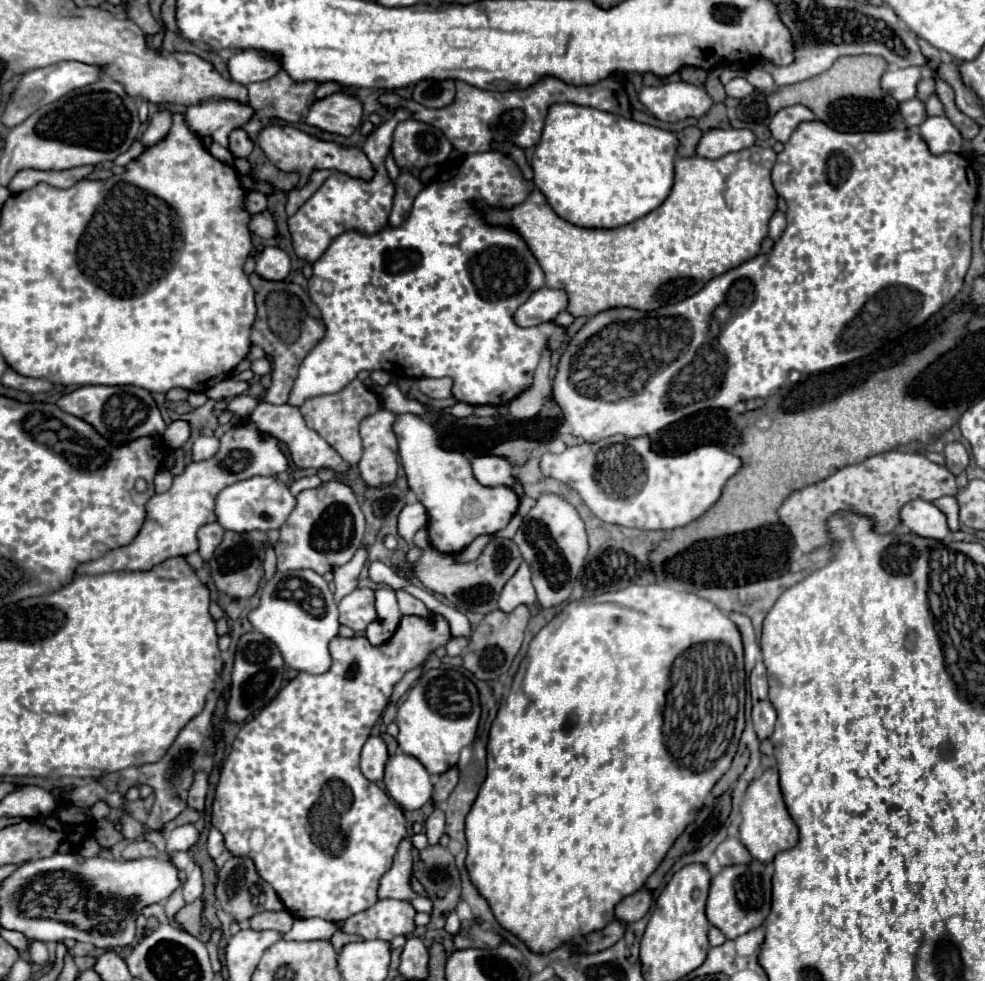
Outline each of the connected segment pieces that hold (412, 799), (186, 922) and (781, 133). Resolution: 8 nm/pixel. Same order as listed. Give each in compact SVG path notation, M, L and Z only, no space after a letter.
M397 753L395 757L389 757L383 781L393 801L407 811L421 809L431 799L431 777L411 755Z
M197 899L197 901L189 903L189 905L185 905L177 913L177 921L185 927L187 933L191 933L193 937L197 937L199 941L205 943L205 941L209 941L213 931L201 923L201 913L203 913L203 899Z
M793 105L793 107L785 107L781 109L769 123L769 129L771 129L771 135L773 139L785 143L791 133L799 127L799 123L803 121L813 121L815 115L813 111L809 111L805 105Z

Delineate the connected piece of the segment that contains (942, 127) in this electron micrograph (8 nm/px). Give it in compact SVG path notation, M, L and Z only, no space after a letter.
M945 115L925 119L919 127L919 135L923 137L933 155L941 155L947 151L959 153L965 149L961 133L953 127L953 123Z

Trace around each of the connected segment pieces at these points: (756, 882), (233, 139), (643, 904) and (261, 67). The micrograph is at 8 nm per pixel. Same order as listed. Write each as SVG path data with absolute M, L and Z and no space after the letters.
M751 861L749 865L723 867L719 875L713 877L709 899L707 899L707 919L715 925L727 939L737 939L739 935L763 925L771 911L771 877L773 865Z
M235 129L229 135L229 151L233 157L249 157L249 153L253 151L253 141L243 129Z
M639 889L637 893L625 897L615 905L615 919L625 925L635 923L649 911L649 905L651 905L651 893L645 889Z
M235 53L227 63L229 75L241 85L265 81L281 69L273 57L261 57L261 53Z

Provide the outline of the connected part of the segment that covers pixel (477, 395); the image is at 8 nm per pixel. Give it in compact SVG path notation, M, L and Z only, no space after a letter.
M473 153L463 157L461 161L453 163L453 167L447 169L447 177L441 177L433 183L429 183L413 201L413 211L409 215L409 219L405 223L401 223L399 227L391 227L385 225L381 231L373 233L373 235L363 235L359 231L345 231L339 237L333 239L333 243L329 245L329 249L321 255L319 261L313 263L313 277L309 279L309 297L311 301L319 307L321 311L321 319L325 323L325 337L305 355L305 359L299 365L299 373L295 377L291 395L289 395L289 405L301 407L303 401L317 397L317 395L325 395L325 393L337 393L341 391L345 385L349 385L359 371L375 371L375 369L383 369L391 375L399 375L399 377L413 377L413 379L421 379L421 377L451 377L453 379L453 397L461 403L467 405L507 405L509 401L513 401L521 391L525 391L527 385L531 385L535 367L539 363L541 351L545 347L557 349L563 341L565 329L555 325L555 323L545 323L533 329L521 329L519 325L513 325L513 313L517 311L519 305L523 305L533 291L541 289L545 283L545 275L543 269L539 267L537 259L531 255L529 247L525 245L525 241L511 229L507 227L493 227L487 225L483 221L481 211L471 207L471 201L485 201L489 205L501 205L501 207L513 207L519 205L521 201L525 201L525 197L533 191L533 183L525 181L523 175L519 173L517 163L511 157L505 157L503 153Z

